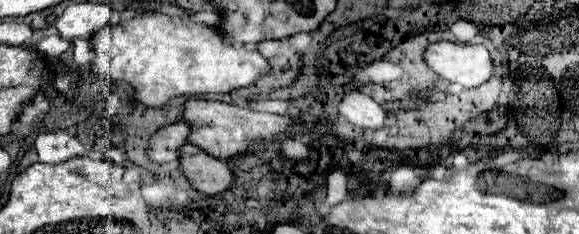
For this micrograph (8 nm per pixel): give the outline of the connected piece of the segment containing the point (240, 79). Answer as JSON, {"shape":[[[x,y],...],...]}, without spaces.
{"shape":[[[143,16],[129,20],[119,26],[105,26],[91,38],[97,58],[93,60],[93,72],[103,80],[125,80],[135,88],[135,100],[151,106],[163,108],[169,100],[177,96],[199,96],[199,94],[223,94],[237,88],[255,84],[259,78],[271,74],[271,64],[249,46],[227,44],[219,28],[195,24],[191,20],[171,18],[171,16]]]}

